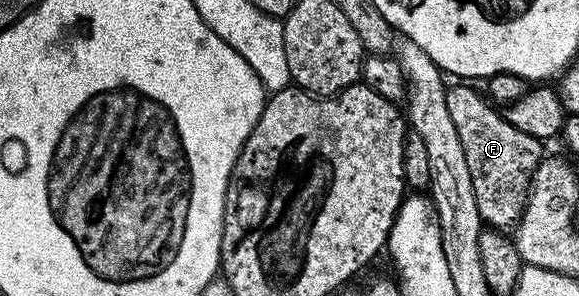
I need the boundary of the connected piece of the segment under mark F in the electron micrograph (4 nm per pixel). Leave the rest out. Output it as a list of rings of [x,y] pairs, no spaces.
[[[450,86],[445,96],[455,133],[459,133],[463,165],[471,172],[471,185],[475,185],[475,205],[479,205],[481,222],[493,229],[516,228],[525,212],[530,180],[543,158],[542,140],[515,129],[482,92],[481,96],[473,88],[476,86],[461,86],[465,87]]]

